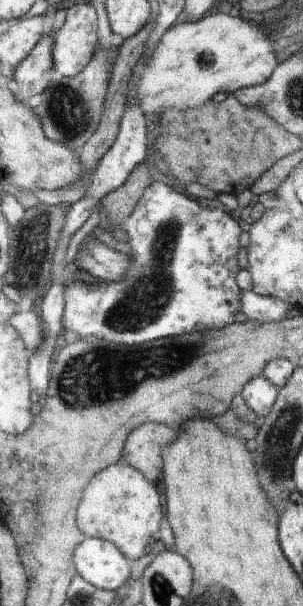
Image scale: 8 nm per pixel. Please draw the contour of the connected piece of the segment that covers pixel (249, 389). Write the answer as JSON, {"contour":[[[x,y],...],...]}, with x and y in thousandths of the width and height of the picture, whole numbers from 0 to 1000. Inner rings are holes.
{"contour":[[[865,619],[825,625],[805,637],[795,652],[822,675],[832,675],[858,688],[878,688],[891,682],[904,665],[911,665],[917,644],[917,637],[891,632]]]}

